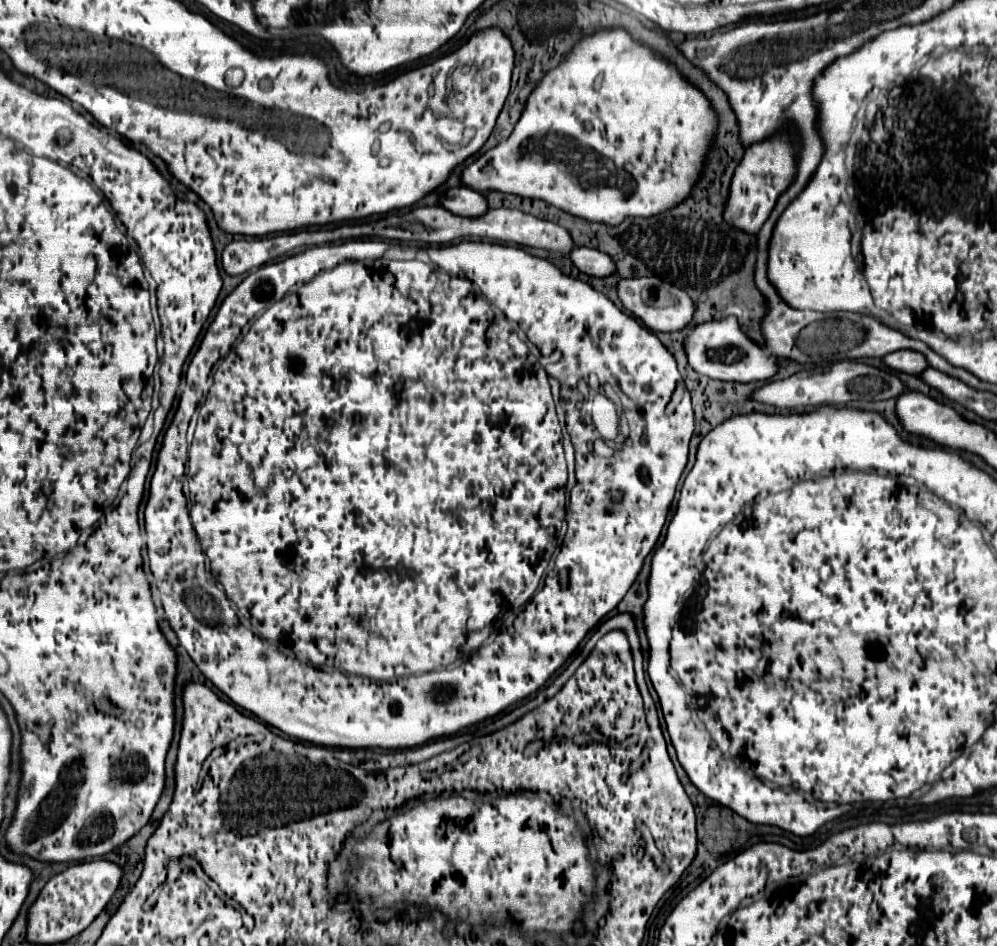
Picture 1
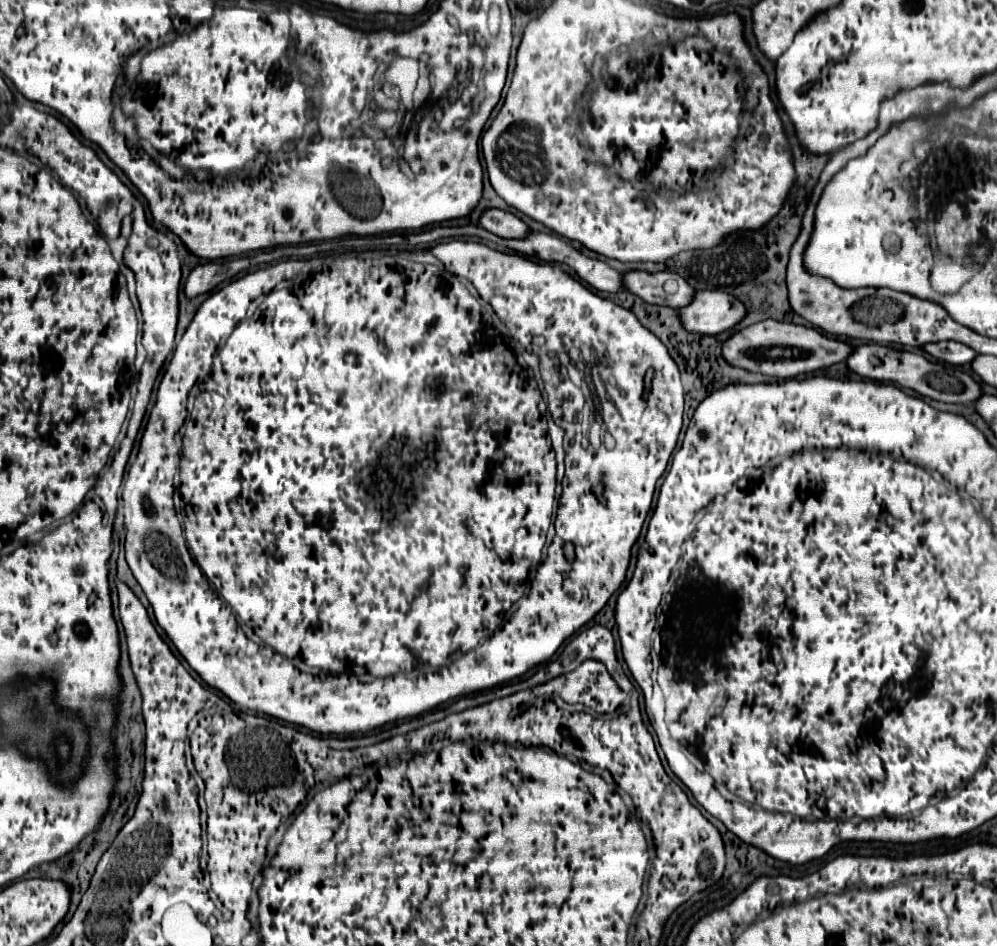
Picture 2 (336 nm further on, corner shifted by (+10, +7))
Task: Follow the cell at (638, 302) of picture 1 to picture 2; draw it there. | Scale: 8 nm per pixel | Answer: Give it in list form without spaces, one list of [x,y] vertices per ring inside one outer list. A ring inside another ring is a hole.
[[[696,291],[692,303],[676,313],[686,331],[716,335],[732,329],[746,315],[746,309],[742,301],[724,291]]]

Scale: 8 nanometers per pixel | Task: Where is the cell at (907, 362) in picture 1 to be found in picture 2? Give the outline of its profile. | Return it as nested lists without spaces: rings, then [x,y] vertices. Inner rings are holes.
[[[940,341],[940,343],[932,343],[932,345],[922,345],[920,349],[924,353],[930,353],[934,359],[938,359],[942,363],[950,363],[950,365],[964,365],[976,357],[976,353],[970,347],[960,345],[956,341]]]

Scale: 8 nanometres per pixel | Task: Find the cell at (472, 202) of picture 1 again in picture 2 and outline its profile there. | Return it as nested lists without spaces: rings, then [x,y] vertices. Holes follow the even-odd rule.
[[[486,209],[480,215],[480,225],[500,237],[510,237],[510,239],[518,239],[524,237],[528,233],[528,227],[512,213],[502,211],[502,209]]]

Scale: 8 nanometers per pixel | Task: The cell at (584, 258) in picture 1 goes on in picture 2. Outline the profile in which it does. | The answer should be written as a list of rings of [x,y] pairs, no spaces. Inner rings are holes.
[[[628,271],[622,275],[622,285],[646,303],[668,305],[674,309],[688,305],[694,295],[694,289],[678,273],[672,271]]]

